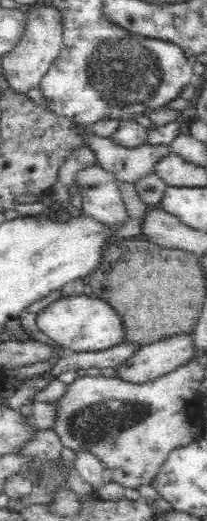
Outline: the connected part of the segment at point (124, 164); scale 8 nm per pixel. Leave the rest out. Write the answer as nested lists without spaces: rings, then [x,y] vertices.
[[[85,126],[85,143],[94,151],[97,163],[114,174],[118,182],[135,183],[150,175],[162,157],[167,157],[170,147],[166,145],[143,144],[136,148],[126,148],[114,143],[109,137],[96,135],[90,126]]]

